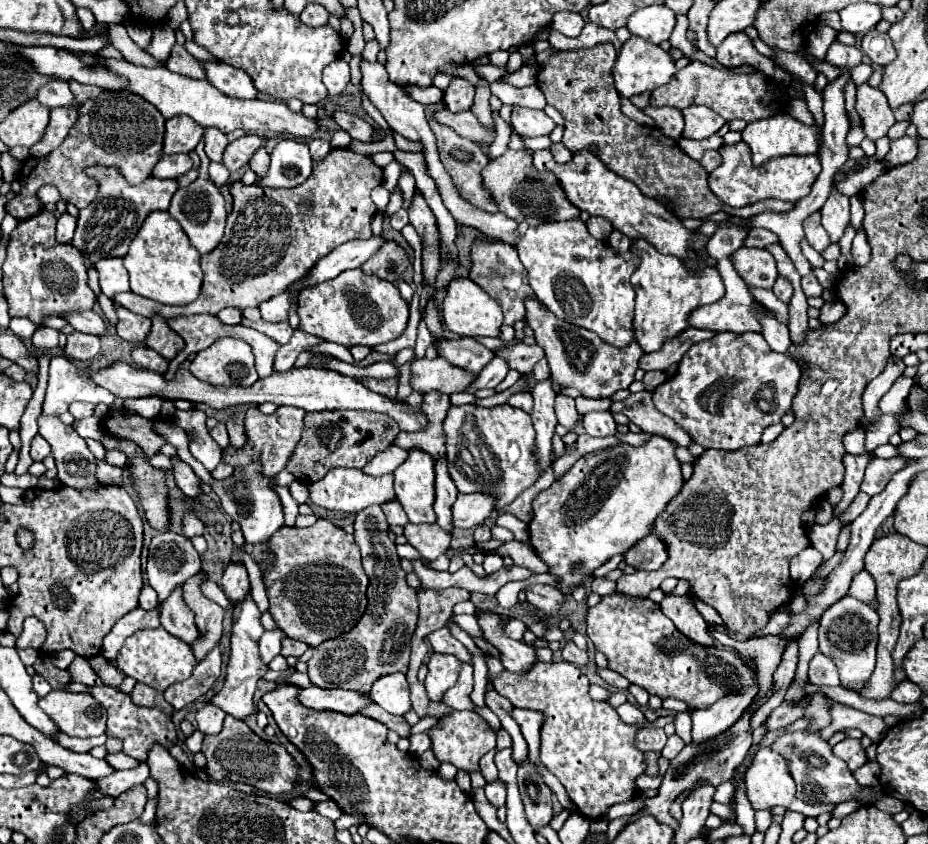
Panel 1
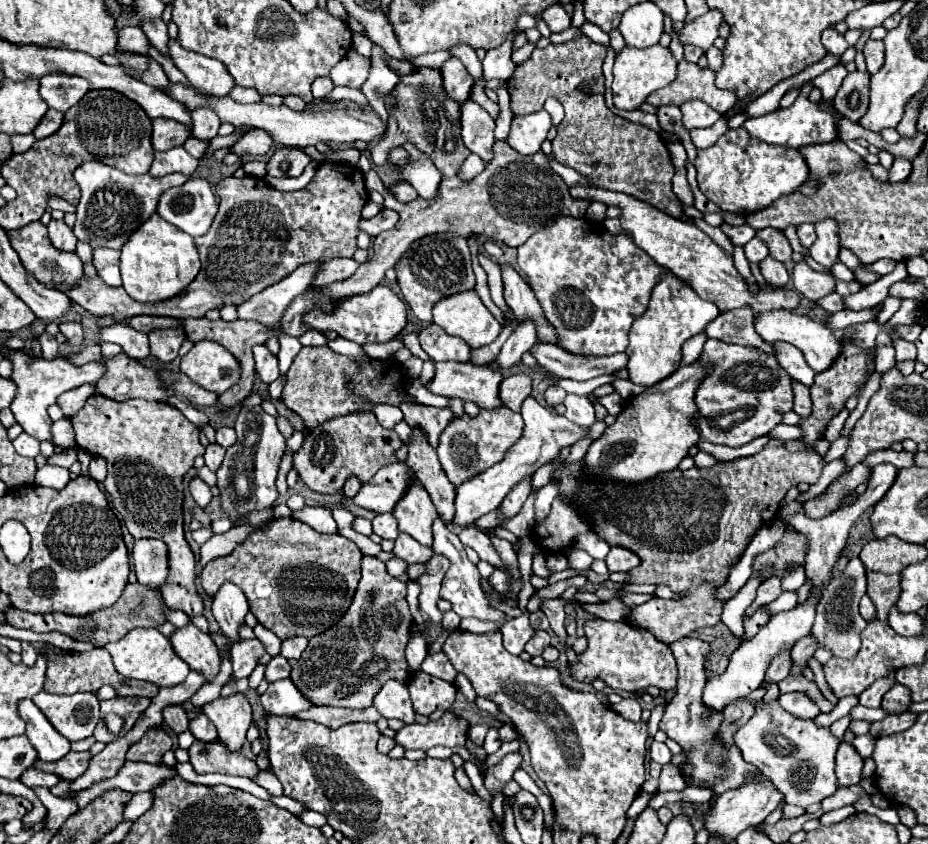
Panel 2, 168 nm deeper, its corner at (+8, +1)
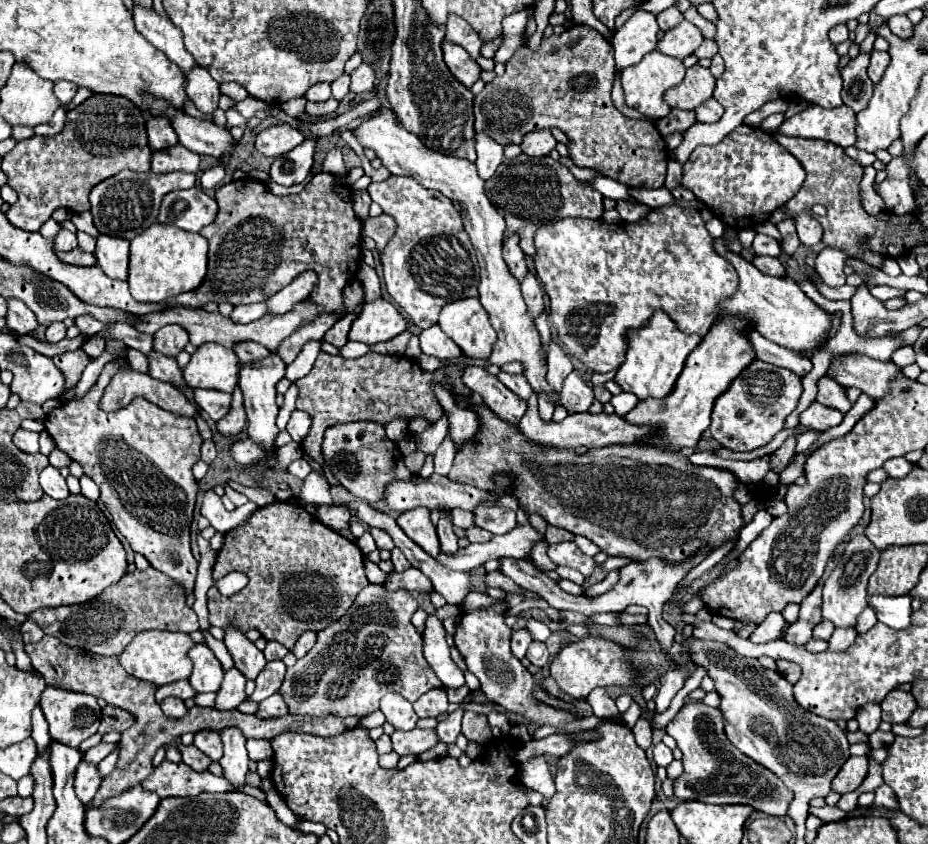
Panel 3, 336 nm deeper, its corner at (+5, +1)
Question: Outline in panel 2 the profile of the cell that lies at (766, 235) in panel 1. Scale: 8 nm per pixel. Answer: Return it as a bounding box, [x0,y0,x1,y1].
[756,228,792,262]

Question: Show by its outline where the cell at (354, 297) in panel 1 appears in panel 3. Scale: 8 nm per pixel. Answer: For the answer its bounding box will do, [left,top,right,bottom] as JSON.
[349,298,407,344]

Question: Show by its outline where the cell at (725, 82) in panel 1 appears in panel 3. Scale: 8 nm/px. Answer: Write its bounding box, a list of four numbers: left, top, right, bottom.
[663,64,715,110]

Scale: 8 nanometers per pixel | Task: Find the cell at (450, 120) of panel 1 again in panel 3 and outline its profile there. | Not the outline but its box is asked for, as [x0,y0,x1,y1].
[475,132,503,180]

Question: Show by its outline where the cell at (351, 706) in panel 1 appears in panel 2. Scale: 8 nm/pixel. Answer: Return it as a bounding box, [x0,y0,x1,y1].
[260,680,312,716]

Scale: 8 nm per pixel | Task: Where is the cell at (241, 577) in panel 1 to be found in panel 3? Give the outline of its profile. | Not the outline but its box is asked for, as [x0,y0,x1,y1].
[223,624,267,680]

